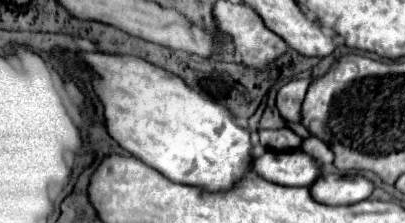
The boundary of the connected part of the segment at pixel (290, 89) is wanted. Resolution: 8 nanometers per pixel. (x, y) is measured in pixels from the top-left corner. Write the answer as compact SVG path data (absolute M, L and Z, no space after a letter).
M311 76L305 79L293 79L278 91L275 104L282 114L282 118L286 118L290 122L300 120L300 104L308 92L308 86L315 78Z

